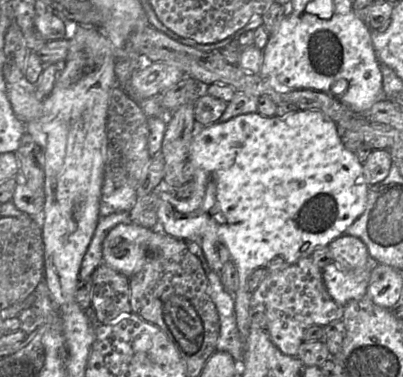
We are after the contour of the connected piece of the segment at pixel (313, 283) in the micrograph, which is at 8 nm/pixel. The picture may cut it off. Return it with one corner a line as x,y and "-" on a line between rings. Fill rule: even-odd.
310,256
302,257
281,269
268,269
250,298
252,313
263,313
267,317
267,333
273,344
282,353
292,357
297,357
306,328
342,320
344,307
331,298
323,282
322,269

